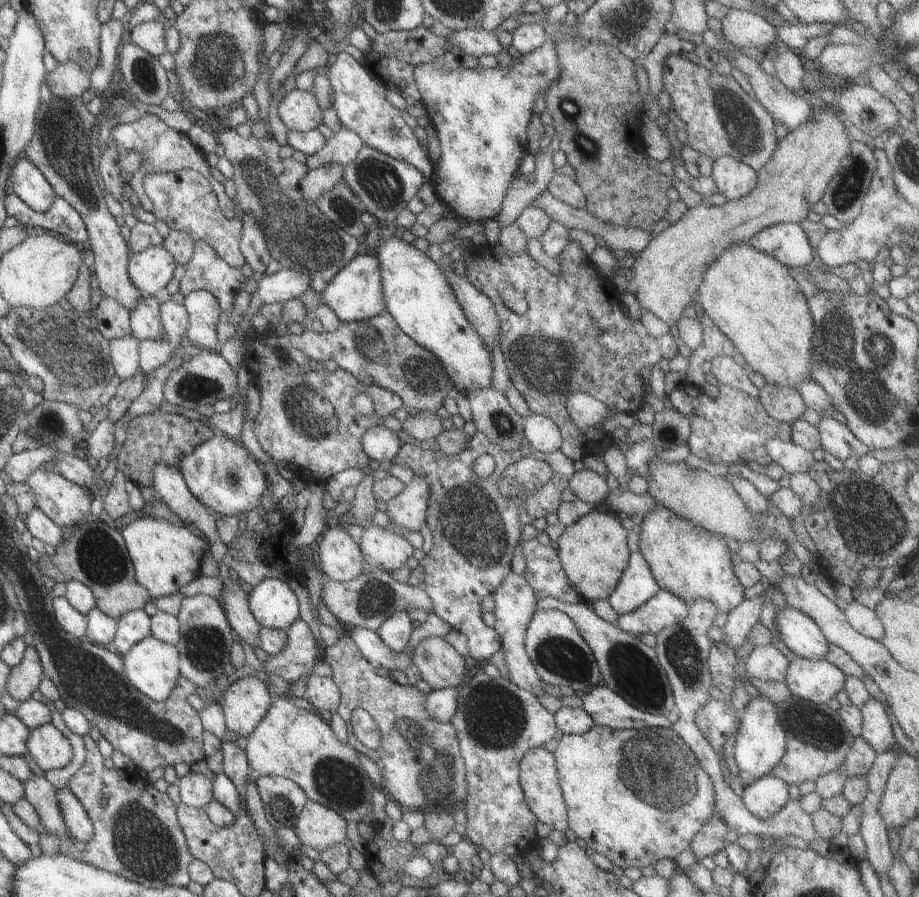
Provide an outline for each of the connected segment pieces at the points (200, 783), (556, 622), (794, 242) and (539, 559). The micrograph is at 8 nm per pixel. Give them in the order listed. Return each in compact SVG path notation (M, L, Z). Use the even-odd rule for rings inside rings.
M190 771L176 780L180 802L193 808L203 808L213 799L211 783L207 776Z
M555 609L535 610L527 623L524 649L537 676L553 686L568 686L574 692L589 692L601 683L600 672L587 643L566 614Z
M798 223L769 225L750 236L746 242L788 268L806 267L813 256L812 246Z
M533 537L532 539L521 540L521 546L523 546L525 562L522 575L527 581L527 584L532 588L537 601L543 597L553 597L564 603L582 601L578 592L571 586L571 583L568 582L564 570L561 568L560 562L558 561L554 545L548 544L543 546Z

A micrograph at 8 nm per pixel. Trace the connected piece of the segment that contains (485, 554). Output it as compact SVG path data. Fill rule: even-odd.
M479 431L469 438L468 445L457 454L448 455L439 449L421 448L401 442L399 450L391 462L409 468L428 482L426 524L432 533L429 552L409 571L407 584L421 589L432 604L433 614L467 636L468 655L477 664L487 661L502 647L495 628L487 627L481 621L480 600L491 595L495 587L510 570L513 548L520 542L522 526L531 525L535 518L553 513L561 502L560 496L571 478L573 463L557 449L544 453L531 446L519 447L514 451L504 451ZM489 454L494 458L494 468L489 476L477 477L471 471L471 464L478 456ZM522 459L544 460L551 468L550 479L540 485L533 494L523 492L521 499L509 502L501 496L497 479L504 468Z

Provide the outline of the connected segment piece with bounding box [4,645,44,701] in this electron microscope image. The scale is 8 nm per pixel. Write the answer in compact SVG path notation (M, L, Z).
M30 645L24 650L21 662L10 668L4 694L18 701L29 699L43 677L37 651Z

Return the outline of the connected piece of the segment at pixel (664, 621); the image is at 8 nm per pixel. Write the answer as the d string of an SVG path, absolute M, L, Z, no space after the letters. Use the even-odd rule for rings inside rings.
M659 589L635 610L618 616L617 628L635 636L656 635L665 627L679 624L686 617L688 605L672 592Z

